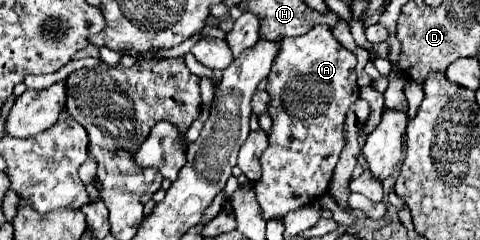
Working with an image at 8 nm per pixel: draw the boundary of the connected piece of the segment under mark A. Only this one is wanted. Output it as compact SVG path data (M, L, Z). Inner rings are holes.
M318 24L310 32L298 38L284 38L280 44L280 52L272 64L272 72L268 76L268 90L272 96L270 116L272 116L272 132L268 136L270 146L260 156L262 162L262 178L254 186L256 200L262 210L262 218L268 222L270 218L282 218L286 212L298 210L328 192L334 166L344 148L344 118L350 108L360 98L360 88L356 84L356 56L344 48L332 34L330 28Z

